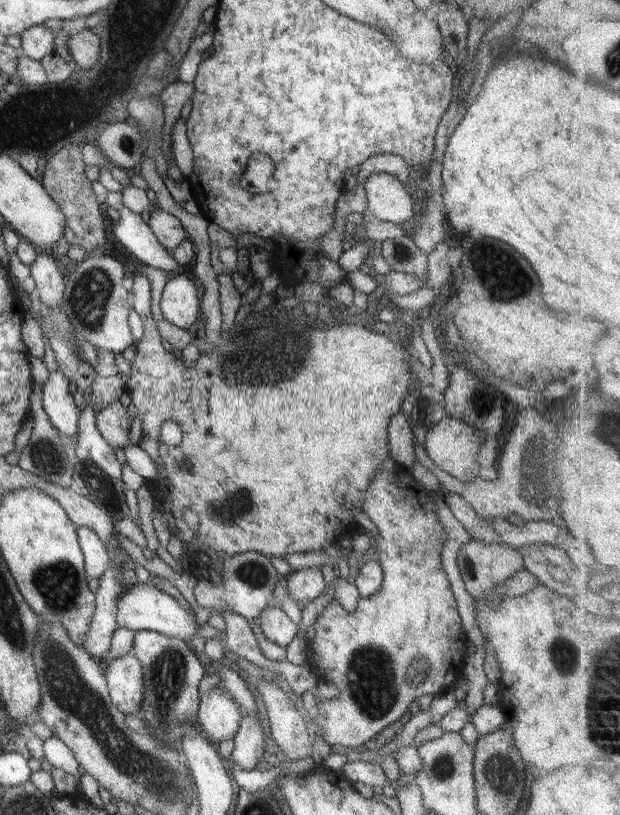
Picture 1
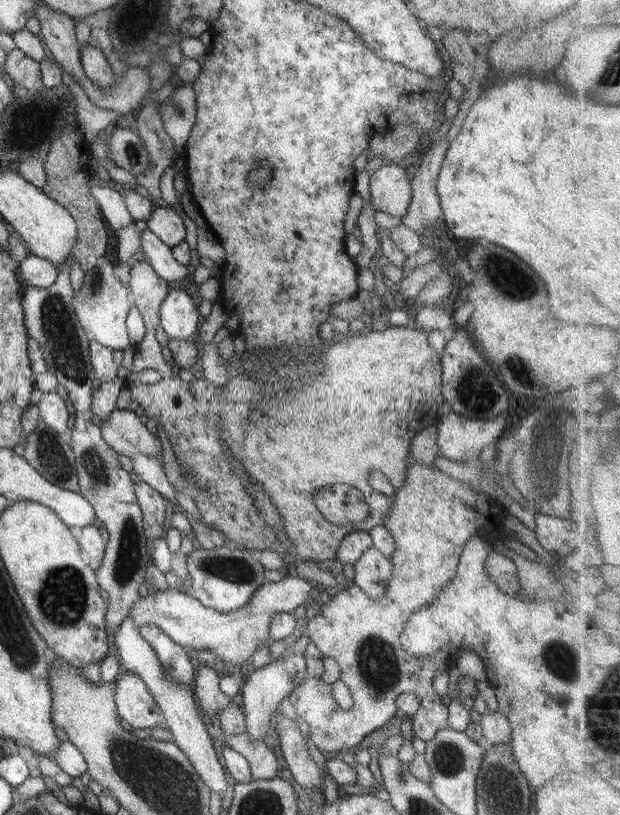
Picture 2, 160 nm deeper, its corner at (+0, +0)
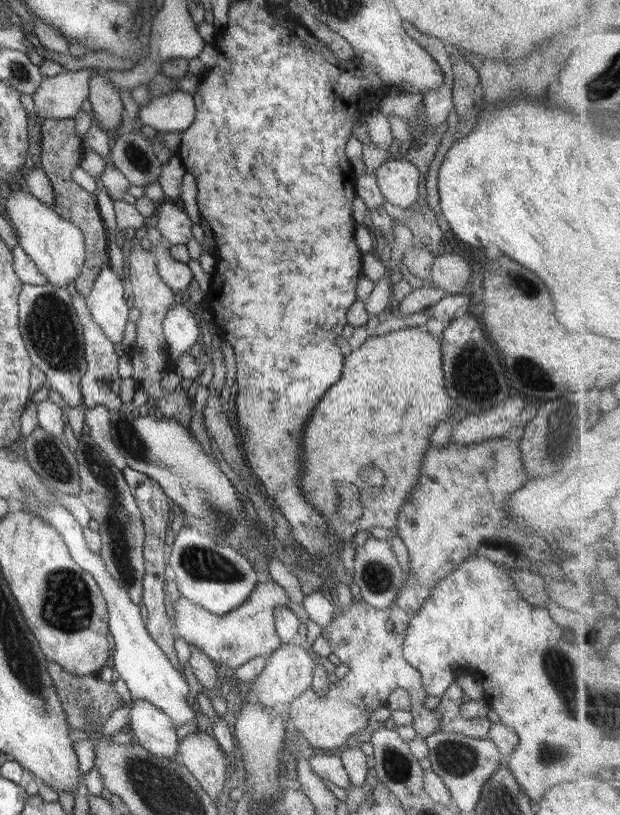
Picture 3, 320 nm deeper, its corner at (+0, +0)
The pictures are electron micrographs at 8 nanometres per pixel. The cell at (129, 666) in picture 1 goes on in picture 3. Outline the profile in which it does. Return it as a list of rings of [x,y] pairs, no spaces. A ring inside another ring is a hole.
[[[141,698],[129,709],[128,723],[135,742],[157,758],[176,758],[178,741],[172,720]]]

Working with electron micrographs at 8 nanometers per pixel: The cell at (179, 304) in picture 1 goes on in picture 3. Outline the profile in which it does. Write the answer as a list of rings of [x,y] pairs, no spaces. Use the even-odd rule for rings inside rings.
[[[174,304],[166,312],[161,327],[171,362],[175,362],[193,344],[199,342],[200,333],[195,311],[188,306]]]

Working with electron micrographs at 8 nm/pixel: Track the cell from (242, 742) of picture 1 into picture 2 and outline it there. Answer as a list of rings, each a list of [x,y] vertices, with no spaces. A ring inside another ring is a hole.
[[[296,654],[287,656],[283,660],[273,660],[263,668],[255,669],[244,681],[241,691],[246,732],[254,741],[263,740],[263,736],[269,732],[267,728],[274,721],[274,715],[281,706],[281,700],[288,698],[290,692],[298,682],[302,682],[307,676],[304,655]]]

